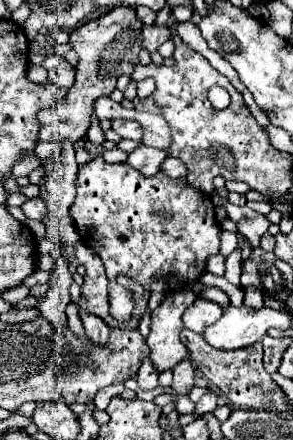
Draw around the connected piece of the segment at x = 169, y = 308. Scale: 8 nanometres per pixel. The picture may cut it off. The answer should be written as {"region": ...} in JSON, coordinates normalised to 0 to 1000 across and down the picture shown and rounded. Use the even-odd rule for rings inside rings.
{"region":[[[625,655],[604,668],[556,677],[536,705],[515,709],[515,755],[502,764],[509,814],[543,845],[584,841],[597,827],[638,814],[638,795],[611,773],[625,750],[618,718],[666,686],[666,664]]]}

